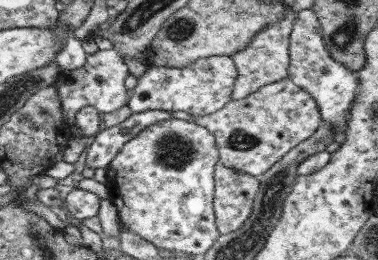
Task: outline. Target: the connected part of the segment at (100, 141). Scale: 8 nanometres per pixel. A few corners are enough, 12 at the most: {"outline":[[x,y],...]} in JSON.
{"outline":[[169,111],[132,113],[102,129],[84,166],[106,169],[126,142],[143,128],[173,116]]}

